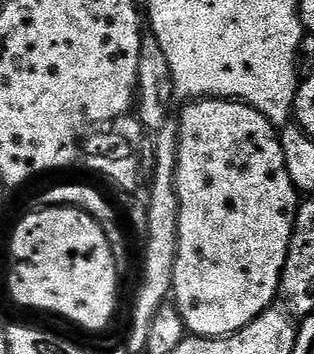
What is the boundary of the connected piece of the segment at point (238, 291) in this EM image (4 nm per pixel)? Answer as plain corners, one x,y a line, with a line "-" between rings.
196,99
181,111
178,116
178,151
176,152
176,190
180,214
178,215
178,255
174,263
174,279
171,296
184,320
187,332
194,337
228,337
246,327
258,316
265,313
280,293
280,276
288,258
288,248
292,238
292,224
296,218
298,192
291,182
290,172
286,169
282,147
277,130
261,115
257,109
244,104
239,99

